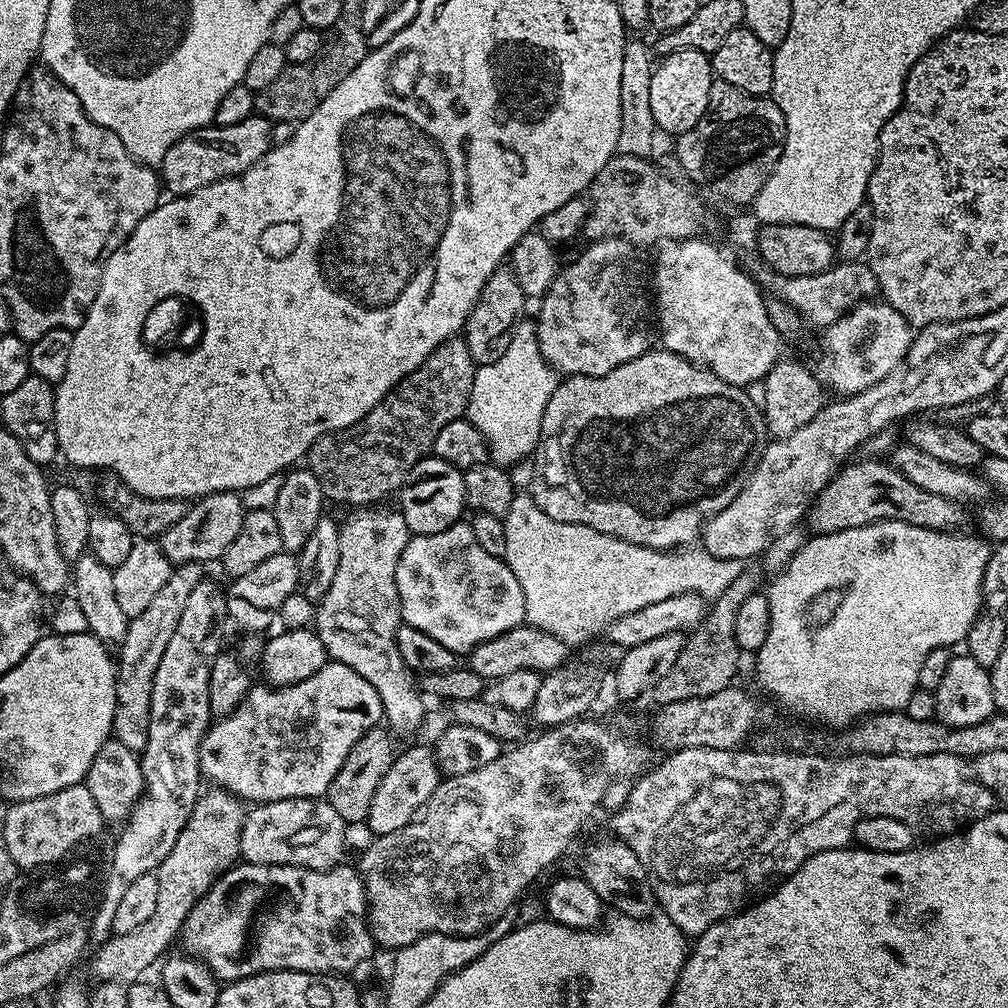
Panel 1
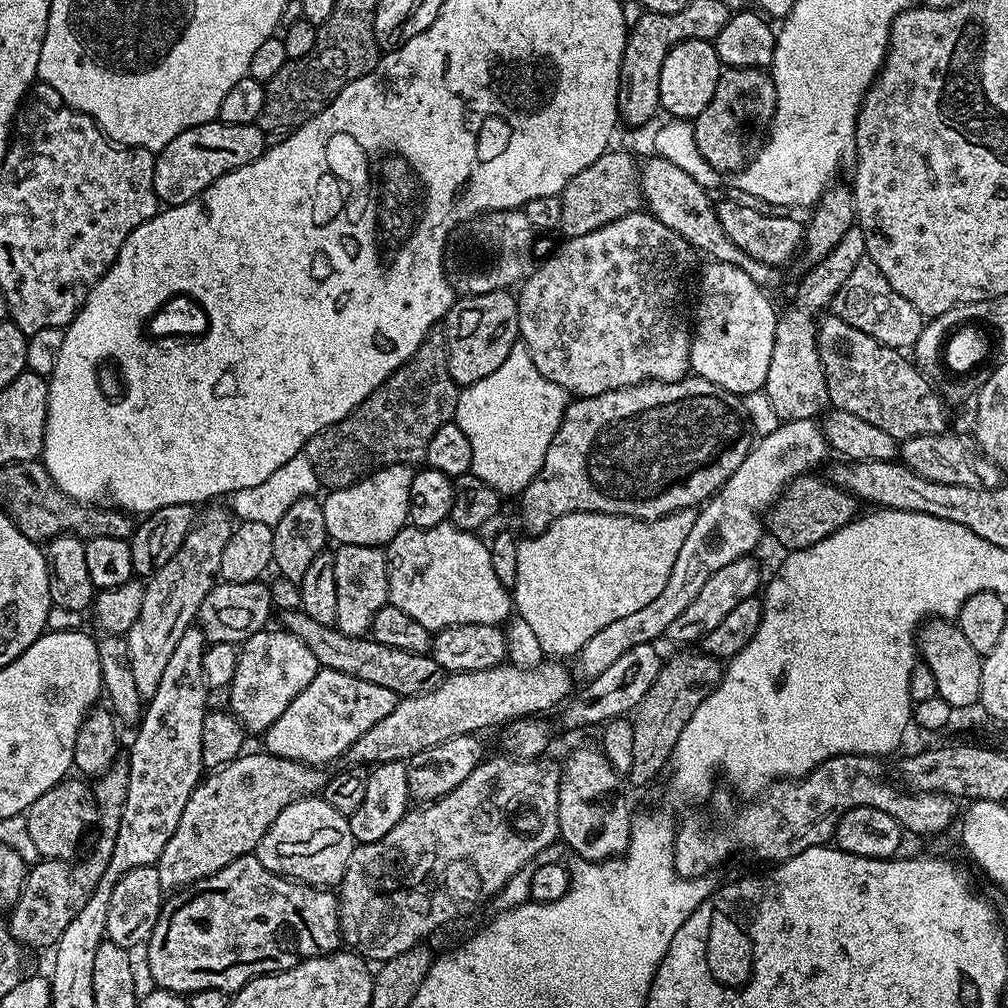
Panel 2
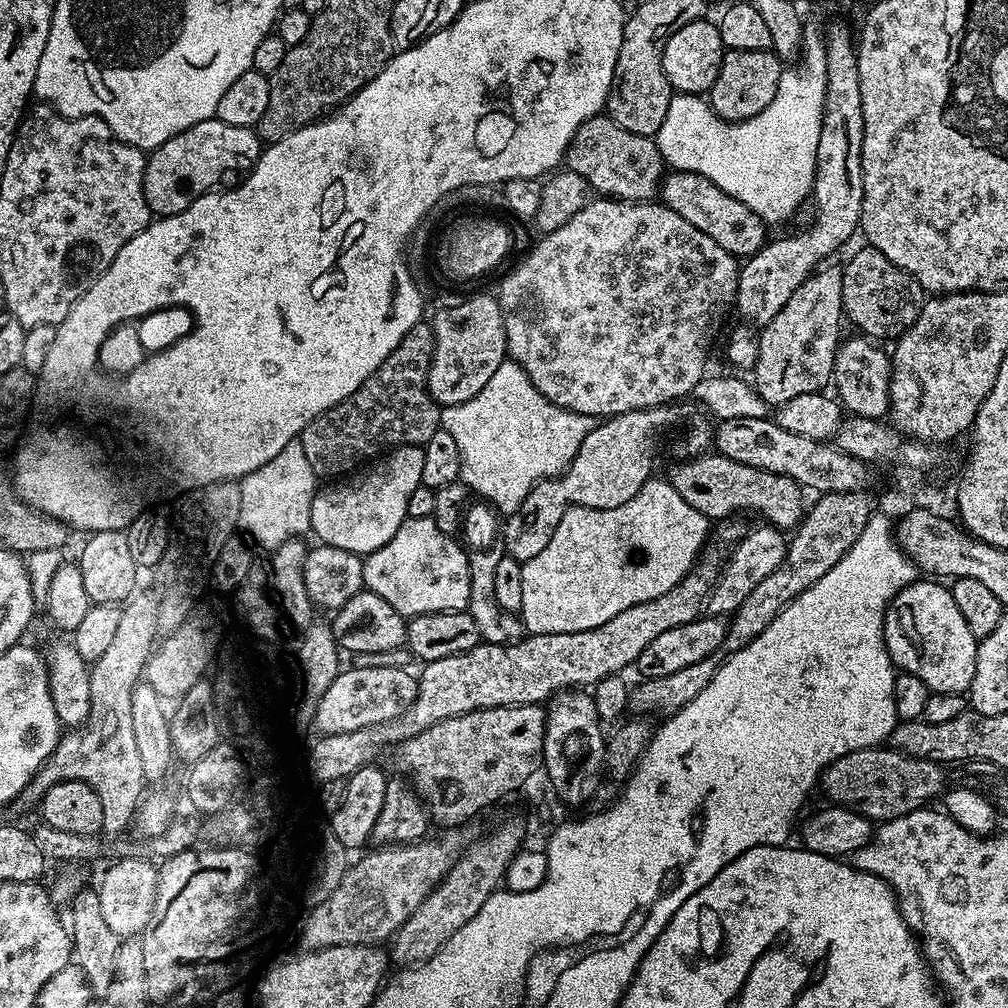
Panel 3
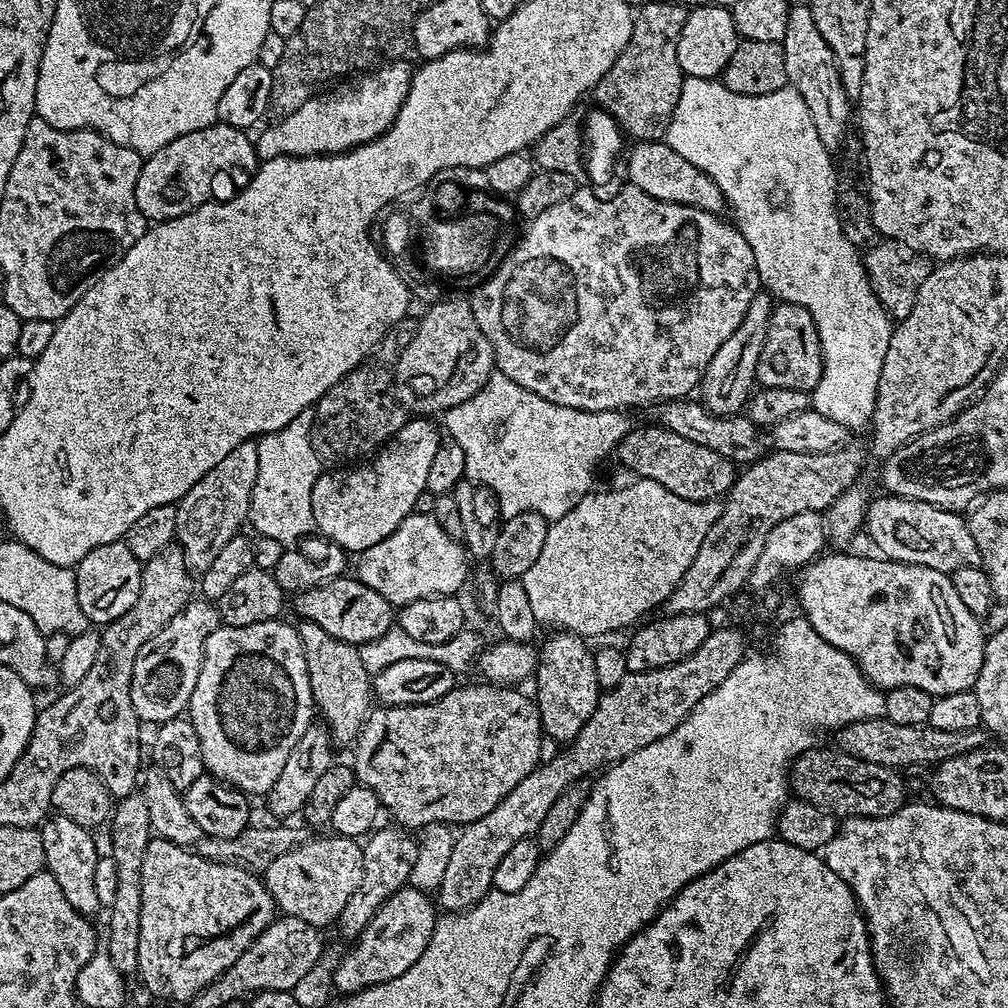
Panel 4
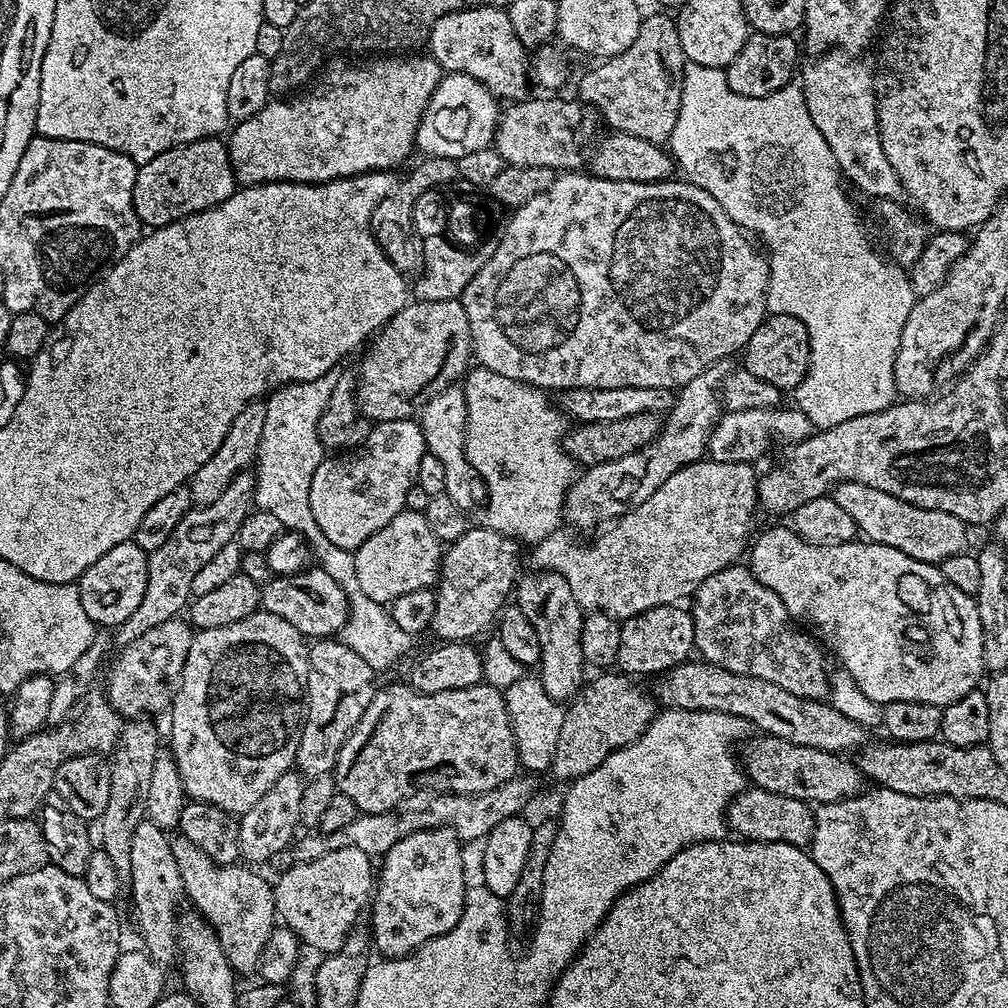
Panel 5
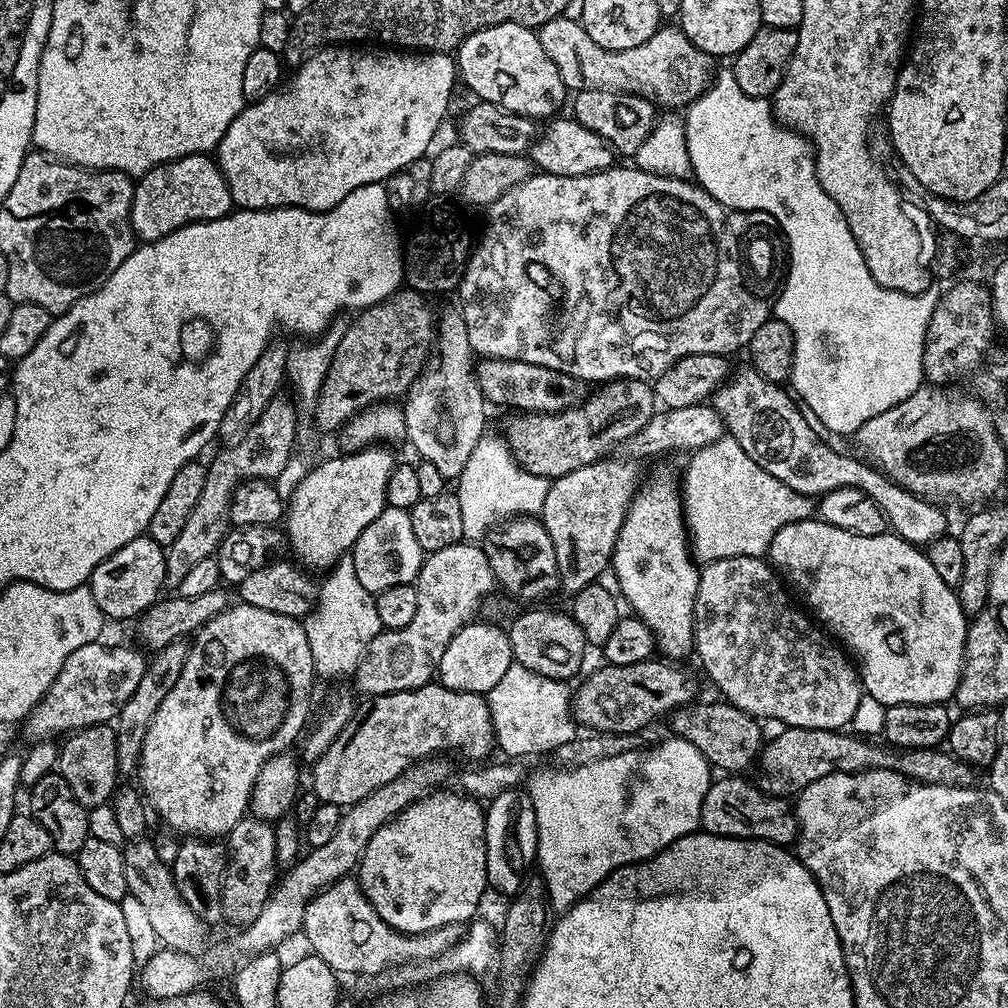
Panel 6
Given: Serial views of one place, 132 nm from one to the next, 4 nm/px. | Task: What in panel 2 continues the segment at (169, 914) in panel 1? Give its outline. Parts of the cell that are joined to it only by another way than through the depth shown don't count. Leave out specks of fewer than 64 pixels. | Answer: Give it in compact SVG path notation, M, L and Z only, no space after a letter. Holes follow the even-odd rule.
M266 750L259 751L241 754L226 766L209 771L196 785L182 809L182 818L178 818L174 834L170 834L170 842L166 842L166 850L162 850L154 865L158 870L158 882L166 890L179 890L197 880L204 880L230 866L230 862L255 853L262 834L270 830L274 818L278 818L278 814L282 814L282 810L286 810L292 800L315 796L323 789L326 776L320 773L323 771L319 767L271 756Z

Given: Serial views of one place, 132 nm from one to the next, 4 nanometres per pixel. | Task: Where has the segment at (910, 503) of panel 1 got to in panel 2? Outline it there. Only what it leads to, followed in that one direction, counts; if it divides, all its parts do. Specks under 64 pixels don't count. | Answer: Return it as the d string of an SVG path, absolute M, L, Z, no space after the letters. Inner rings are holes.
M816 474L800 476L784 489L784 493L768 509L766 513L767 535L769 537L772 535L784 547L784 550L797 552L814 546L822 542L822 538L830 538L830 534L842 530L842 526L857 519L856 497L827 479L824 480L819 480Z

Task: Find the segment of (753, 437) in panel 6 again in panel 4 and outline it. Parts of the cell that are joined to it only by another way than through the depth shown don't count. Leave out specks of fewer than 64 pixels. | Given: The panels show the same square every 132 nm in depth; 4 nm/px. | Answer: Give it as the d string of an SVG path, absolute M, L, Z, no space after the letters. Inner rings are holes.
M880 494L877 500L876 497L869 499L864 512L863 531L868 532L873 546L877 548L875 551L886 560L917 564L949 574L962 566L980 564L978 546L974 546L967 519L961 513L947 512L926 502L891 494Z

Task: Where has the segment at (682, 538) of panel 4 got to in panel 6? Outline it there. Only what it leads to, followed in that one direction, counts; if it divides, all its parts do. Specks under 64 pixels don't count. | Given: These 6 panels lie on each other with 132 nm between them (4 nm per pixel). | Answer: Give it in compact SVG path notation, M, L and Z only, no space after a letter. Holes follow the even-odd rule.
M725 434L720 439L710 442L710 446L699 448L691 459L688 469L684 472L684 480L682 476L682 503L684 505L686 527L690 537L690 551L697 561L707 562L710 560L721 560L722 558L734 558L735 556L763 557L765 555L764 551L771 546L772 539L775 536L777 539L789 522L807 520L813 515L813 497L798 494L794 490L790 490L790 486L786 486L786 482L778 482L778 478L774 478L774 474L766 474L766 470L762 470L762 466L758 466L758 462L754 462L754 458L750 458L750 454L746 454L746 450L742 450L742 446L738 446L738 442L732 436Z

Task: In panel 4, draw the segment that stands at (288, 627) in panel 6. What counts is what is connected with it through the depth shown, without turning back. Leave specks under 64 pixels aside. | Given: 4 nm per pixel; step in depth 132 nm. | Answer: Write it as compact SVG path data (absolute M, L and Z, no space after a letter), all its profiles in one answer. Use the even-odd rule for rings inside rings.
M277 618L266 622L254 622L254 626L221 626L206 638L202 670L198 674L198 686L190 694L186 709L187 719L198 730L198 742L202 746L205 769L216 779L232 785L249 797L263 797L278 782L290 750L302 734L314 723L314 701L310 674L306 670L306 654L302 650L302 638L295 627L283 624Z

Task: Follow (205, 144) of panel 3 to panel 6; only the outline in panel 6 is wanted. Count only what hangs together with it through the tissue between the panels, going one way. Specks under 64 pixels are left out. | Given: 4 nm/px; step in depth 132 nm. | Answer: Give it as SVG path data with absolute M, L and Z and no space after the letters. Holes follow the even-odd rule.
M201 154L198 156L183 156L182 158L178 158L177 160L171 160L170 162L166 162L165 164L160 164L157 168L150 169L148 173L145 174L145 176L141 176L135 181L132 190L132 229L135 230L137 237L139 237L141 241L151 242L154 240L161 240L162 237L166 234L170 234L174 230L178 230L179 228L186 226L187 224L196 224L199 220L217 220L218 218L227 216L229 212L233 211L233 208L234 205L232 203L232 195L230 194L230 190L228 189L226 178L224 177L224 175L222 175L222 173L220 173L219 163L217 163L217 161L208 154Z

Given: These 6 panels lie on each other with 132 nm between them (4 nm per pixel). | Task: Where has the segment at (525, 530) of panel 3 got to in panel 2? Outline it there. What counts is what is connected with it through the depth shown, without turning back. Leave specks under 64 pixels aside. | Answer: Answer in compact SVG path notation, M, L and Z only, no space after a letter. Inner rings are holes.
M689 374L683 380L674 382L649 380L642 384L633 384L631 388L610 390L606 394L582 396L569 403L560 423L558 434L554 434L554 442L550 442L550 450L546 450L542 470L538 470L538 474L532 479L530 486L526 486L526 490L519 497L518 516L519 519L524 519L525 526L530 530L529 533L535 534L544 532L558 518L571 512L605 512L615 516L634 516L638 520L657 520L683 508L696 508L707 502L714 493L720 491L720 488L730 478L730 474L734 474L734 470L738 470L738 466L742 466L742 458L746 458L753 443L741 397L722 390L718 386L714 386L714 382L706 382L701 376L695 374Z

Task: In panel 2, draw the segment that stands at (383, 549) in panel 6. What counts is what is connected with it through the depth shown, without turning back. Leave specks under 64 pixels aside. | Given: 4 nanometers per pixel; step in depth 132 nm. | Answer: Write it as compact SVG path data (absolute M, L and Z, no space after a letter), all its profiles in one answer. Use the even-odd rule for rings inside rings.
M451 522L429 528L405 526L386 545L390 603L433 634L459 624L503 625L513 615L514 600L498 582L490 566L488 544L480 538L477 533L458 530Z

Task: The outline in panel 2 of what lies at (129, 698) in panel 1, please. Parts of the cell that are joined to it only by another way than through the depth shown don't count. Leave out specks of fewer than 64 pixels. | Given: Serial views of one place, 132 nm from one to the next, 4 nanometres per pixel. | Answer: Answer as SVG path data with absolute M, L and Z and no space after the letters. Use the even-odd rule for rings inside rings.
M208 506L203 509L204 513L195 517L192 525L192 532L186 534L186 540L182 542L182 546L178 546L178 554L174 554L174 558L170 558L170 562L166 562L166 566L162 566L154 573L153 576L147 577L144 584L144 597L142 598L142 611L138 613L138 619L134 621L134 626L130 626L127 634L128 649L130 650L130 670L134 674L134 683L138 686L138 694L147 702L150 698L154 698L154 690L158 690L158 682L162 682L162 674L166 670L166 662L170 662L170 654L174 654L174 646L178 646L178 638L182 638L182 634L186 634L188 628L193 627L194 621L199 617L200 607L202 606L202 598L206 598L206 594L210 594L210 590L218 583L220 567L222 566L222 550L226 550L226 542L230 542L230 534L234 527L234 517L227 507L212 508L216 506Z

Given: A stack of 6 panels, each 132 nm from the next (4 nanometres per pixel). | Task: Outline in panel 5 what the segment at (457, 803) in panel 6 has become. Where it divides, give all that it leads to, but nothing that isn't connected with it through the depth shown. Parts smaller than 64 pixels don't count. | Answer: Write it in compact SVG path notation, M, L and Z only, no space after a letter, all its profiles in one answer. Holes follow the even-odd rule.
M427 828L421 832L415 832L410 834L406 838L402 838L398 842L394 842L394 846L390 846L388 853L382 857L381 866L378 868L378 876L380 872L380 881L376 884L376 896L371 897L370 900L370 916L372 912L372 928L370 927L370 940L376 948L380 951L379 955L384 958L399 958L402 956L410 956L413 952L416 952L421 948L423 944L427 944L428 941L433 940L435 936L441 936L446 934L455 924L458 922L458 918L462 918L464 913L464 895L468 893L470 887L470 881L464 877L464 852L462 849L462 841L456 836L456 831L453 828Z

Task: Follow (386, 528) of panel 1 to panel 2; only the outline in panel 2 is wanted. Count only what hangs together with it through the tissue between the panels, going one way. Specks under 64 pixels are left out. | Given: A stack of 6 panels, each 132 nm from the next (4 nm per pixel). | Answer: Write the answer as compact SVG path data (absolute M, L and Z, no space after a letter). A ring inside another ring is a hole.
M342 544L334 552L334 583L338 586L338 610L335 628L347 636L368 636L372 631L374 614L389 603L388 557L383 547L375 544Z

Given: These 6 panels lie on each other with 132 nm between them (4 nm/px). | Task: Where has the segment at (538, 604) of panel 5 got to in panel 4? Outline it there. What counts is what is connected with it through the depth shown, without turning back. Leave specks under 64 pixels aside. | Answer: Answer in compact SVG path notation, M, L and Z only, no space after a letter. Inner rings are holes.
M556 630L551 634L553 636L538 648L534 699L540 711L543 735L549 740L570 742L576 737L578 730L586 726L590 714L594 714L594 706L598 706L602 689L595 670L593 649L588 649L589 641L563 630Z

